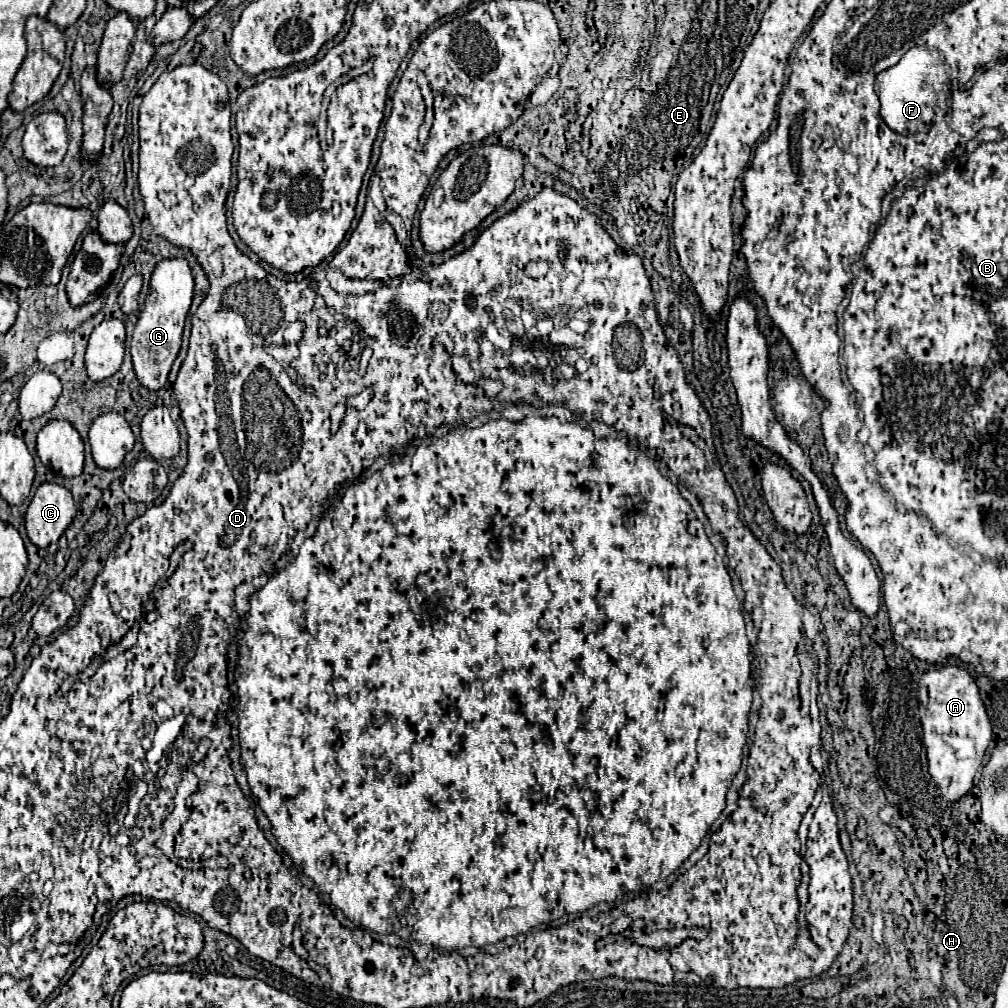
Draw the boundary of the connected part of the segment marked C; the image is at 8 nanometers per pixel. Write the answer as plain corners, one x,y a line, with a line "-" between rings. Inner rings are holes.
40,484
26,512
26,532
34,546
48,548
76,516
72,494
60,484

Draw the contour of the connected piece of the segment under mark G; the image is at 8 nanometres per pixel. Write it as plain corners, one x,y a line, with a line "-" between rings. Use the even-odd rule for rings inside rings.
184,258
162,260
152,274
146,306
136,322
132,342
130,342
130,354
132,354
136,378
150,392
160,390
166,384
168,372
182,346
182,330
184,330
186,314
192,304
192,296
194,296
194,278
192,278
192,270
188,268
188,262

